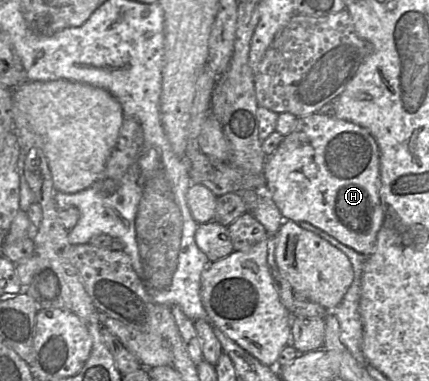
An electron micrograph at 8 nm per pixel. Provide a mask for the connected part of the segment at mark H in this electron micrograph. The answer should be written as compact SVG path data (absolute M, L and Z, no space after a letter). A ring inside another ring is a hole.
M316 112L304 117L299 117L295 129L285 135L278 149L268 156L269 157L264 167L264 173L267 180L267 190L270 197L279 208L284 220L290 220L293 222L309 222L327 232L344 245L354 249L366 257L374 252L377 235L383 223L383 205L381 198L381 157L379 146L373 135L367 129L351 121L339 119L333 114Z

